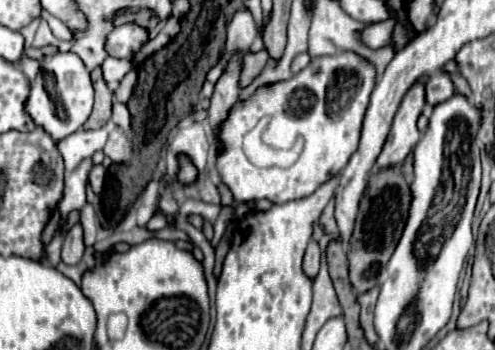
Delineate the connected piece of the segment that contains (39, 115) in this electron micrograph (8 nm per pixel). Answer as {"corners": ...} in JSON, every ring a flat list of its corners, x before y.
{"corners":[[57,53,53,57,45,57,37,77,31,81,31,91,25,101,25,113,33,119,37,127,41,127,55,143,63,137,75,133,89,119,93,107,93,87,89,79,89,71,83,61,75,53]]}

